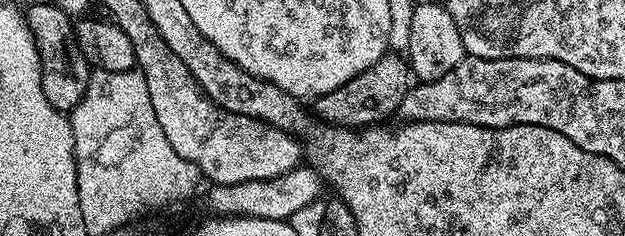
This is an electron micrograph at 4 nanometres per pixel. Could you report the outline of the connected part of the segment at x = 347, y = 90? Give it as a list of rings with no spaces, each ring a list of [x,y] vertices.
[[[385,52],[364,72],[358,72],[358,76],[346,80],[342,88],[334,88],[334,92],[326,92],[321,98],[315,99],[315,117],[325,124],[349,128],[367,128],[380,124],[399,109],[406,92],[413,85],[414,75],[407,57],[400,52]]]

